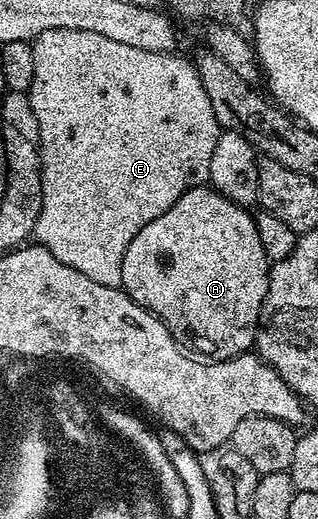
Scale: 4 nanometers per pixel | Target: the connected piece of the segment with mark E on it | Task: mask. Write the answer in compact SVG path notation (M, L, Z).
M48 29L40 33L32 40L32 69L34 76L28 94L38 126L36 159L42 162L42 204L34 225L33 242L48 249L56 261L64 261L64 265L72 265L72 269L84 273L84 277L100 285L121 287L122 262L132 237L136 237L136 233L140 233L148 221L156 221L156 217L160 217L160 213L170 208L188 189L201 187L209 180L212 149L216 147L220 134L216 113L212 113L212 101L208 101L208 93L204 93L204 85L200 85L198 71L189 58L181 59L178 53L147 55L128 45L120 45L120 41L108 41L108 37L100 37L100 33L76 29Z

